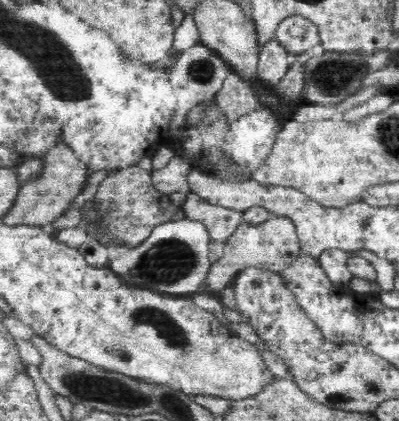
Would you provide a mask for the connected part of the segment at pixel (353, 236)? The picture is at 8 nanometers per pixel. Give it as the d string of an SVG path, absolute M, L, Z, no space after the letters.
M192 169L187 175L190 183L190 192L199 195L208 203L244 212L254 205L265 207L268 212L276 217L287 217L296 226L300 249L304 254L310 254L316 258L329 249L342 249L342 251L356 252L357 249L364 249L362 231L368 223L368 217L382 209L382 207L368 206L364 201L356 201L350 205L325 209L319 203L313 201L300 191L286 187L261 185L252 177L242 182L223 181L222 178L206 175L200 170Z

